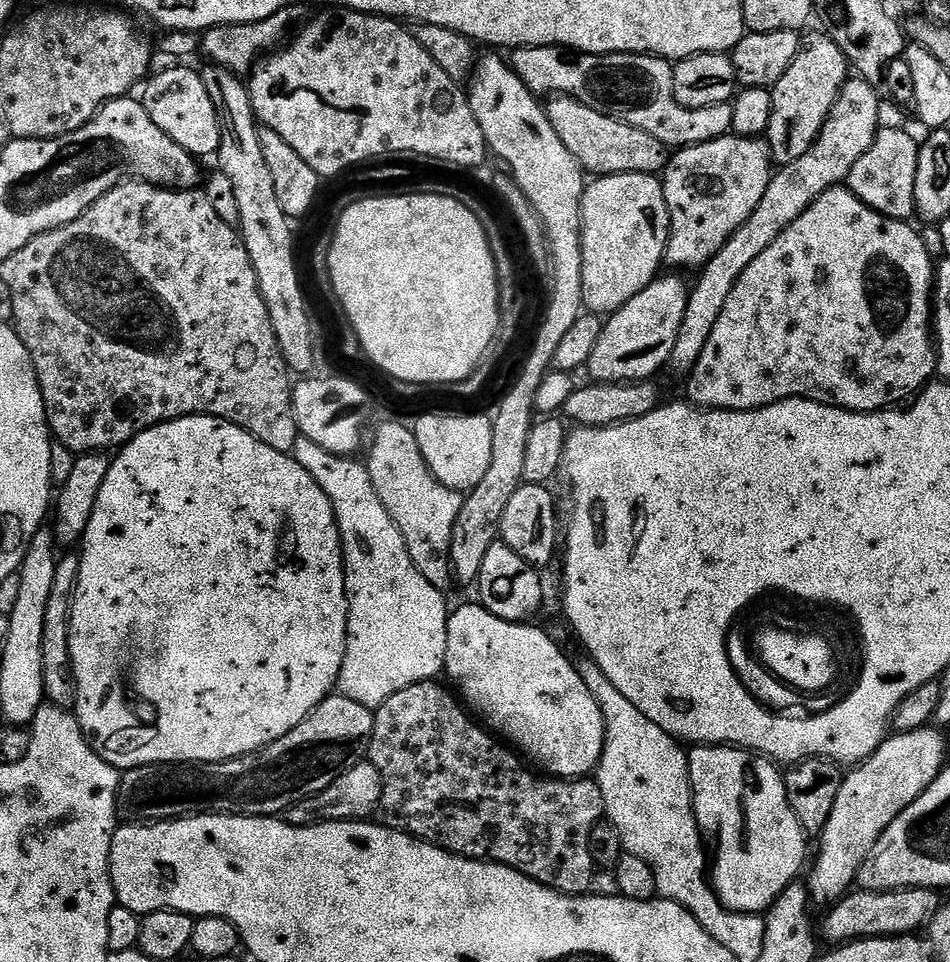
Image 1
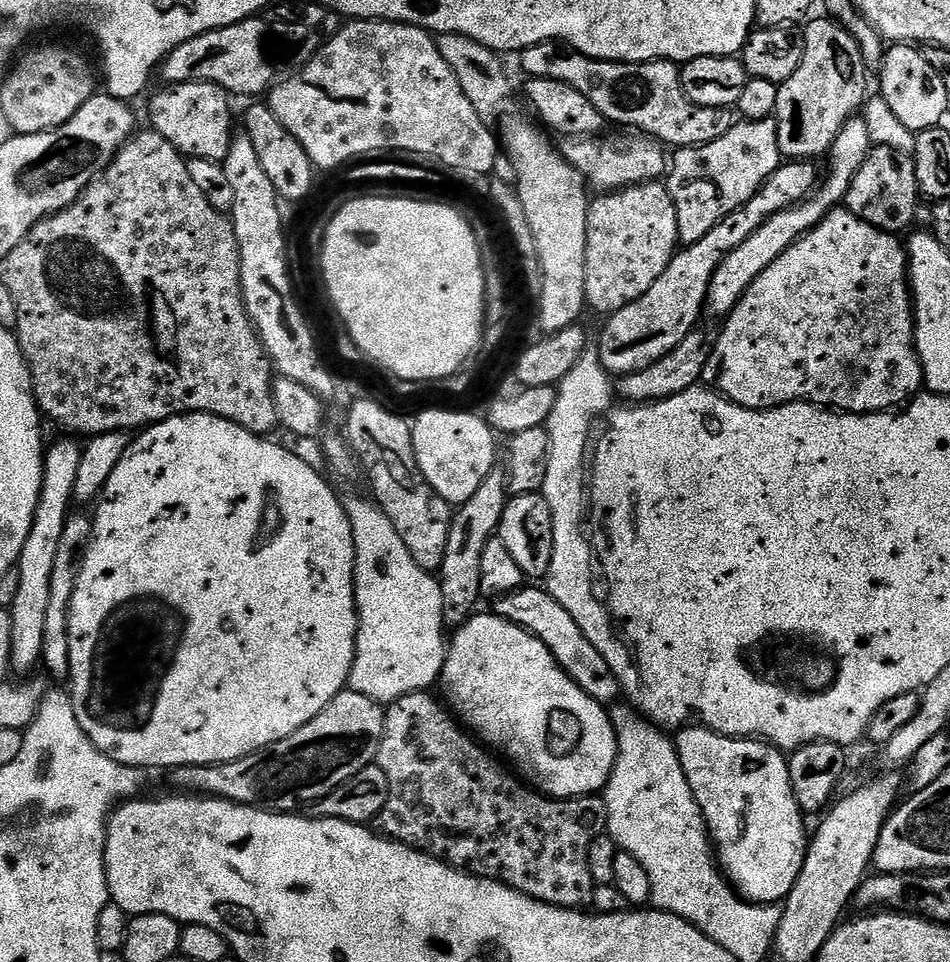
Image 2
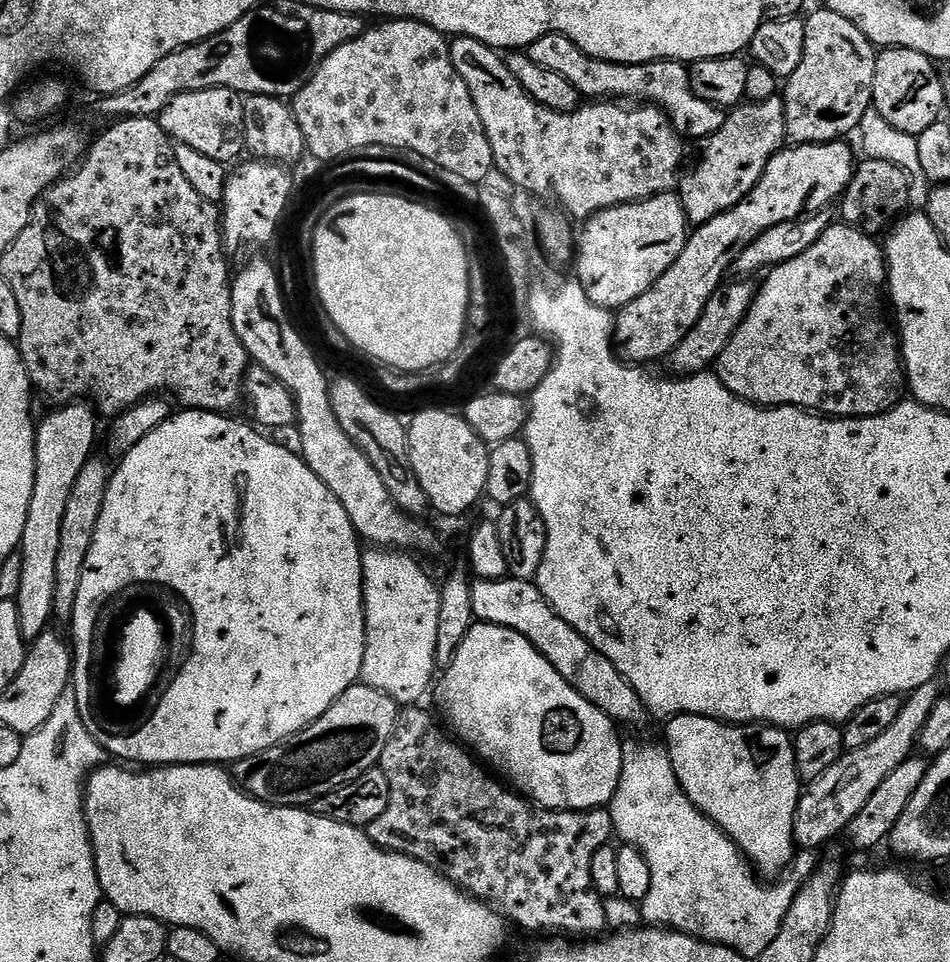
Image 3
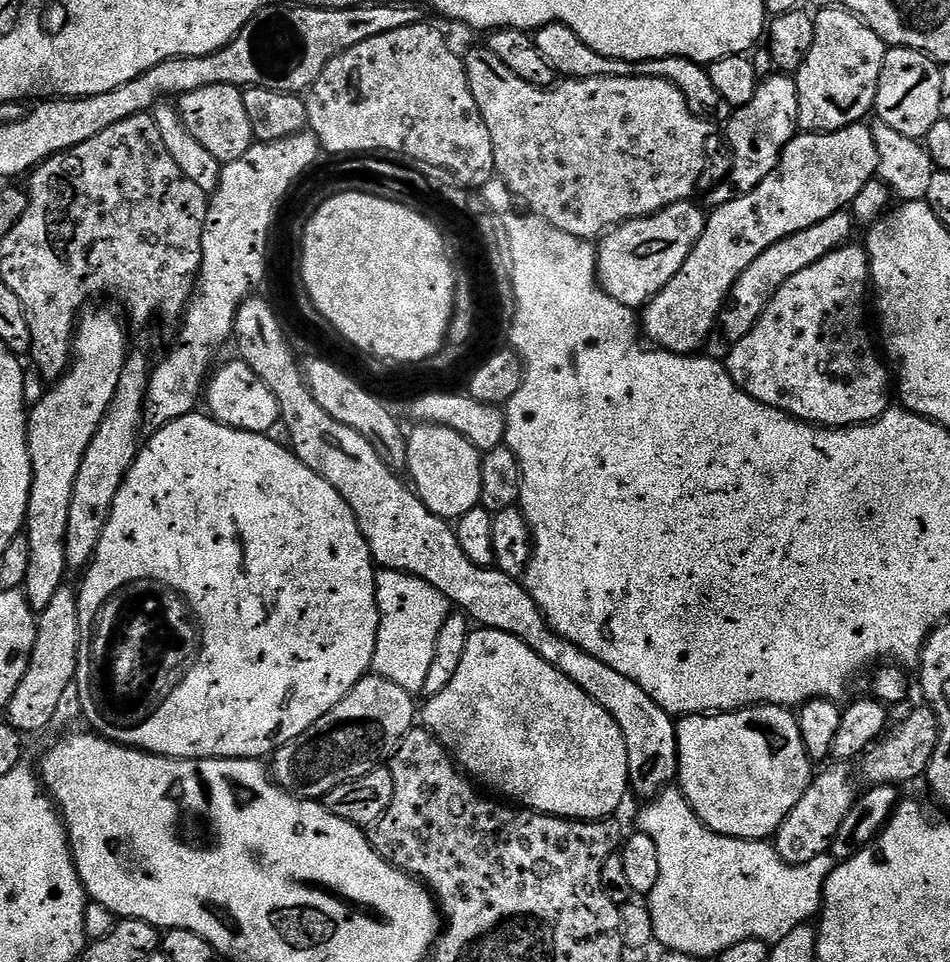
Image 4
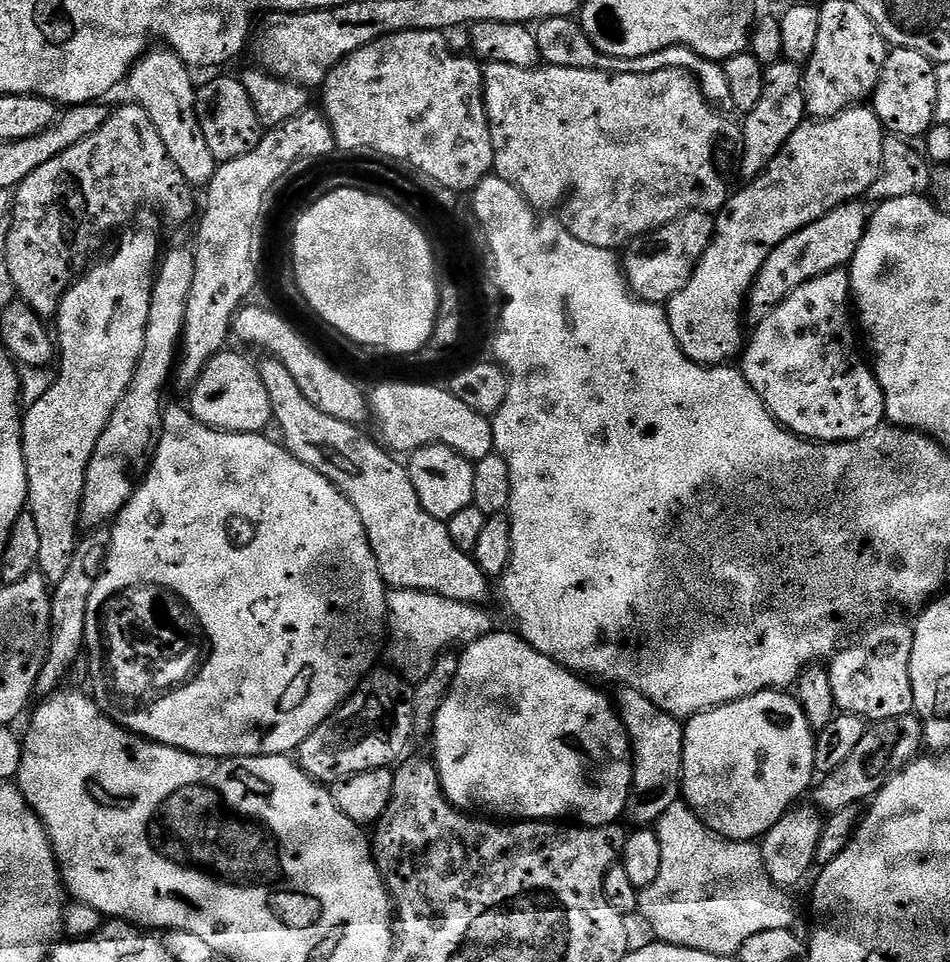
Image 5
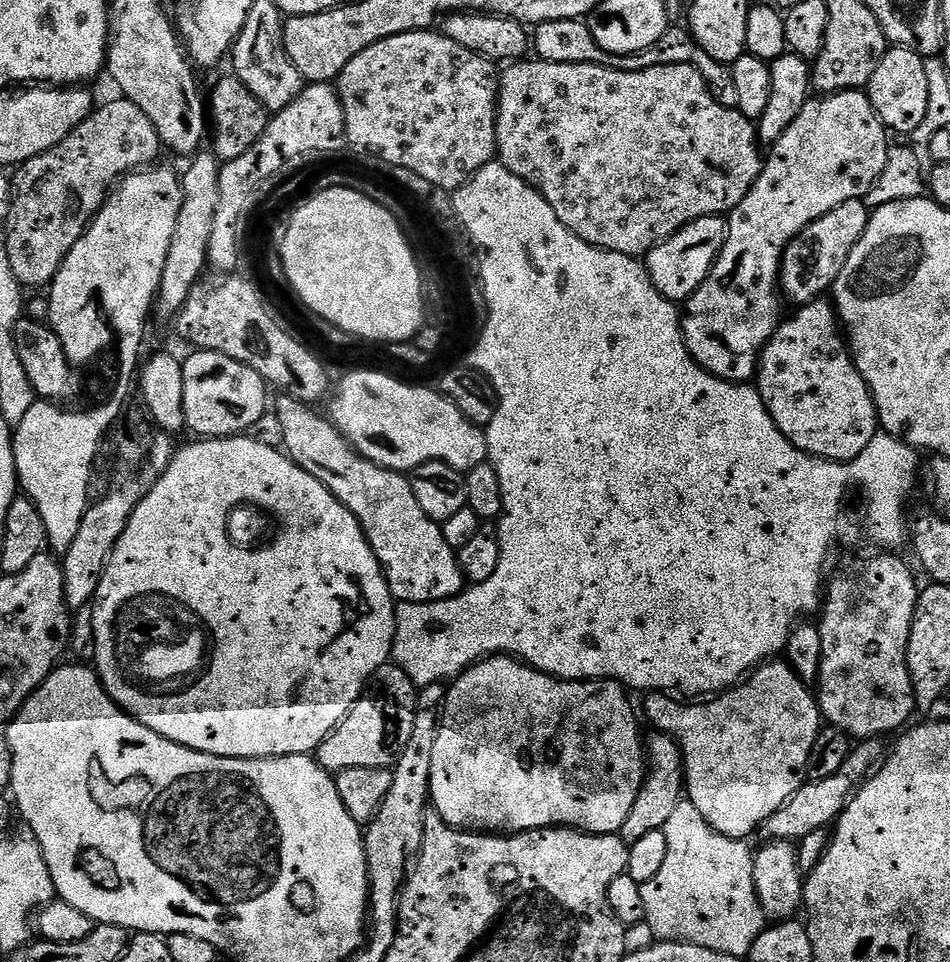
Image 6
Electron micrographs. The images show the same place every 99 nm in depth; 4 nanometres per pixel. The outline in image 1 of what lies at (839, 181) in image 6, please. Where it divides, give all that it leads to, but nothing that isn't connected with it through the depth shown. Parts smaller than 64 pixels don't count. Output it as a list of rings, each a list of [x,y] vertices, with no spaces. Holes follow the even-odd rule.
[[[665,274],[657,275],[650,286],[646,286],[646,290],[642,290],[638,294],[634,294],[634,298],[630,298],[630,302],[626,302],[626,306],[622,306],[617,312],[611,313],[603,321],[604,329],[598,338],[598,346],[594,346],[594,354],[590,354],[586,365],[586,372],[589,372],[591,379],[596,382],[635,382],[637,380],[651,380],[657,374],[656,371],[660,367],[667,365],[672,359],[672,351],[674,350],[674,342],[678,342],[678,330],[682,326],[682,314],[686,314],[686,302],[688,301],[688,293],[690,291],[689,281],[684,281],[680,274],[672,274],[676,276],[664,276]]]

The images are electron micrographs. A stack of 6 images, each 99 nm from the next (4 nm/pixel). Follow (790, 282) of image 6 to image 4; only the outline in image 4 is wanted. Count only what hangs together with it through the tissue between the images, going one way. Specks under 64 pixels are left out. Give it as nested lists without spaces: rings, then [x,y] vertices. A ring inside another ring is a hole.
[[[841,210],[830,214],[830,218],[822,218],[822,222],[806,230],[798,230],[790,234],[785,240],[780,240],[774,246],[770,246],[770,250],[762,250],[762,254],[758,254],[758,258],[754,258],[754,262],[746,266],[738,282],[734,282],[728,301],[724,303],[724,308],[720,311],[718,331],[708,337],[707,359],[727,361],[729,348],[733,344],[742,342],[742,338],[746,338],[746,334],[754,330],[758,318],[762,318],[766,306],[770,306],[774,294],[778,294],[778,290],[782,290],[782,286],[790,282],[794,274],[806,270],[806,266],[814,266],[814,262],[818,262],[820,258],[826,258],[826,254],[849,243],[853,239],[852,228],[854,229],[854,221],[851,211]]]

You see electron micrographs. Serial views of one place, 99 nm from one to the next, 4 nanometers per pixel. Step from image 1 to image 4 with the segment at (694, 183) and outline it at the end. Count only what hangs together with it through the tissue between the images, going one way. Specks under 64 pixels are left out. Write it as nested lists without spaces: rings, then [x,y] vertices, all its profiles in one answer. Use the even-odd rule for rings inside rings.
[[[773,74],[759,81],[754,98],[746,102],[746,106],[735,109],[728,119],[726,131],[728,144],[733,148],[732,173],[728,176],[729,185],[720,184],[709,194],[709,205],[725,204],[760,185],[762,178],[766,178],[766,174],[770,174],[780,161],[784,147],[797,135],[797,118],[798,90],[791,75]]]

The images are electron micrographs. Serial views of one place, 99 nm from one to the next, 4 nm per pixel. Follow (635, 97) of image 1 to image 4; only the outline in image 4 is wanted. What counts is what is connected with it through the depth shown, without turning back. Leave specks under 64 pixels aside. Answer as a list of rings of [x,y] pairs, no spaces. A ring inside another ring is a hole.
[[[547,24],[545,28],[535,29],[534,39],[542,58],[546,58],[546,62],[550,62],[550,66],[561,77],[585,80],[599,76],[657,76],[670,82],[682,92],[690,110],[696,116],[710,118],[713,125],[720,124],[720,126],[727,125],[728,119],[732,117],[734,109],[726,103],[722,94],[718,94],[718,90],[714,90],[714,84],[708,78],[707,67],[703,64],[696,64],[681,56],[639,62],[606,58],[590,50],[590,46],[586,46],[586,42],[582,42],[582,38],[578,38],[578,34],[574,34],[574,30],[570,30],[564,24]]]

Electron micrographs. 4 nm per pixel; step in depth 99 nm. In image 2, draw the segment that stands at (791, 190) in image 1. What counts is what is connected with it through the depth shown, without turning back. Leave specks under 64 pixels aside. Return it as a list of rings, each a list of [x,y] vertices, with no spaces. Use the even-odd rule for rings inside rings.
[[[863,118],[850,119],[846,122],[846,126],[842,126],[838,138],[834,138],[832,148],[826,154],[828,177],[825,180],[823,177],[819,187],[807,198],[792,205],[791,208],[786,208],[778,214],[774,214],[766,222],[762,222],[762,226],[758,226],[758,230],[754,230],[754,234],[750,234],[750,238],[746,238],[746,242],[742,242],[742,246],[734,246],[734,250],[730,250],[722,258],[722,262],[714,270],[714,276],[708,283],[707,315],[720,316],[719,318],[728,317],[742,298],[742,294],[746,294],[746,290],[752,285],[754,278],[758,278],[758,274],[762,274],[762,270],[766,270],[766,266],[770,266],[770,262],[774,262],[774,258],[786,254],[786,250],[791,244],[802,239],[818,222],[822,222],[822,218],[826,218],[826,214],[830,214],[844,204],[846,194],[854,182],[854,174],[858,174],[862,162],[868,157],[873,147]]]

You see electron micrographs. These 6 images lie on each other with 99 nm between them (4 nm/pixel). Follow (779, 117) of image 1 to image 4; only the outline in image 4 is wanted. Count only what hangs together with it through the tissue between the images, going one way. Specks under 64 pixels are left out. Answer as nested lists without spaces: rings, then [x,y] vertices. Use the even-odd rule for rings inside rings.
[[[821,8],[814,19],[814,46],[794,74],[798,90],[796,123],[801,133],[837,132],[861,123],[864,115],[875,109],[878,78],[888,48],[867,22],[844,8]]]

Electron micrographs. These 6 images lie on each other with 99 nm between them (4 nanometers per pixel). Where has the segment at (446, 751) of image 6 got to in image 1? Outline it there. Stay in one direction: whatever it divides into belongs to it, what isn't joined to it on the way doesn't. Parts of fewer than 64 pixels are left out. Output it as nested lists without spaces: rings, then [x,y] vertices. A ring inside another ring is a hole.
[[[479,602],[464,604],[457,612],[455,609],[448,618],[446,658],[444,659],[446,676],[449,676],[449,678],[460,687],[461,693],[459,692],[459,695],[466,701],[467,707],[471,709],[477,717],[485,716],[485,718],[488,719],[489,725],[487,724],[487,727],[491,729],[497,737],[503,738],[509,745],[515,746],[525,757],[528,755],[534,763],[541,764],[541,766],[545,768],[541,769],[543,769],[549,777],[559,778],[561,780],[579,780],[581,778],[591,777],[600,764],[602,750],[604,749],[604,719],[602,718],[602,710],[598,706],[598,702],[594,702],[594,694],[590,694],[586,682],[582,682],[579,667],[577,667],[575,663],[571,664],[571,662],[568,661],[567,654],[564,653],[542,629],[531,628],[532,626],[533,625],[528,622],[511,624],[509,620],[503,620],[487,612],[484,605]]]

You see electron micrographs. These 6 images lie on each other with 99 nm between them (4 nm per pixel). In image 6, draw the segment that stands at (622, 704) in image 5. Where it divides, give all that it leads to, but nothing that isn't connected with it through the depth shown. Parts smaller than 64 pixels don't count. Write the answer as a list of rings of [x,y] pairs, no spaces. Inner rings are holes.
[[[653,731],[646,740],[646,759],[648,772],[644,775],[642,790],[638,790],[638,798],[634,806],[630,806],[630,818],[622,822],[618,833],[625,844],[631,846],[639,842],[646,834],[654,830],[664,830],[666,822],[670,822],[673,811],[678,802],[685,799],[686,785],[684,783],[684,755],[676,739],[666,732]]]

